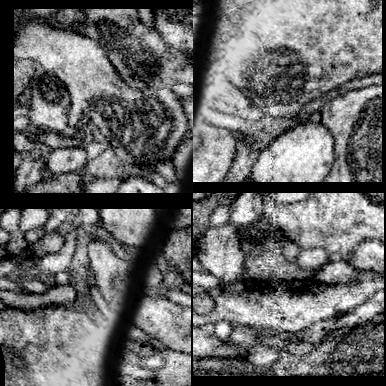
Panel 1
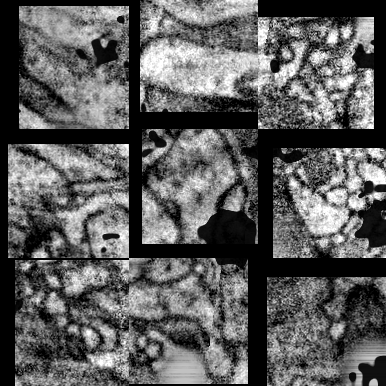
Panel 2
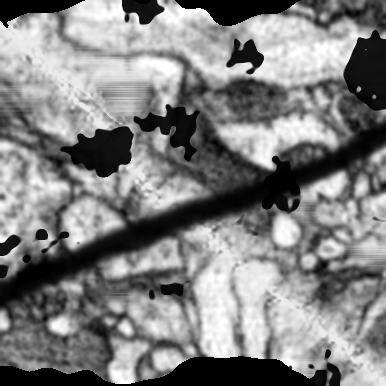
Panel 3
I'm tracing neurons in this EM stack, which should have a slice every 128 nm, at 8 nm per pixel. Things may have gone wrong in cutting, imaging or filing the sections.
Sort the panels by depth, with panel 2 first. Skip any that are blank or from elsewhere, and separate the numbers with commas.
2, 3, 1

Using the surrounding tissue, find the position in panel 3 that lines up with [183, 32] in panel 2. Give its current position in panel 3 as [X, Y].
[202, 100]

